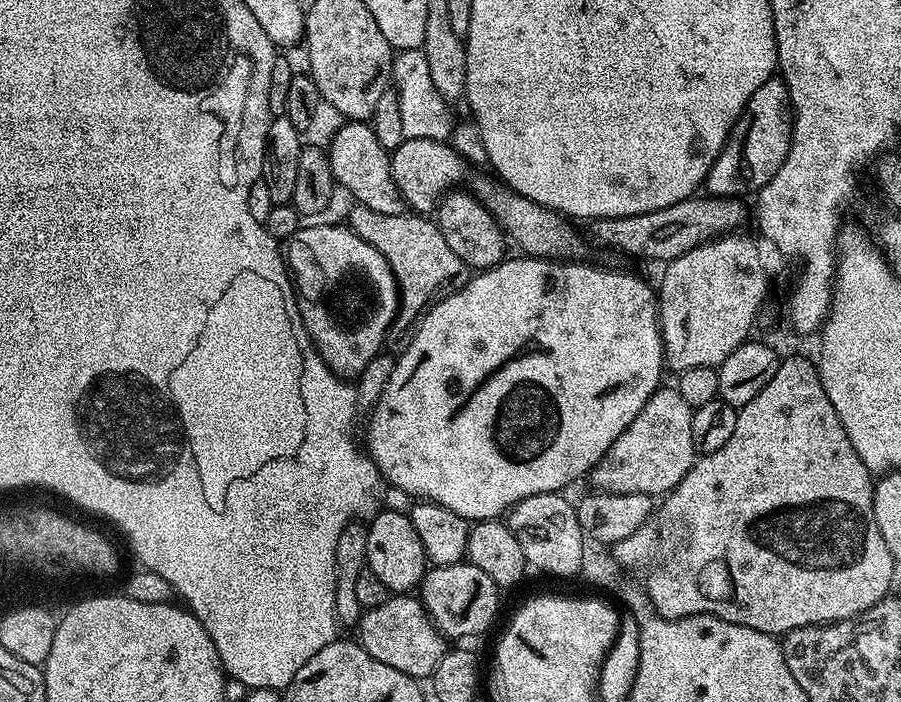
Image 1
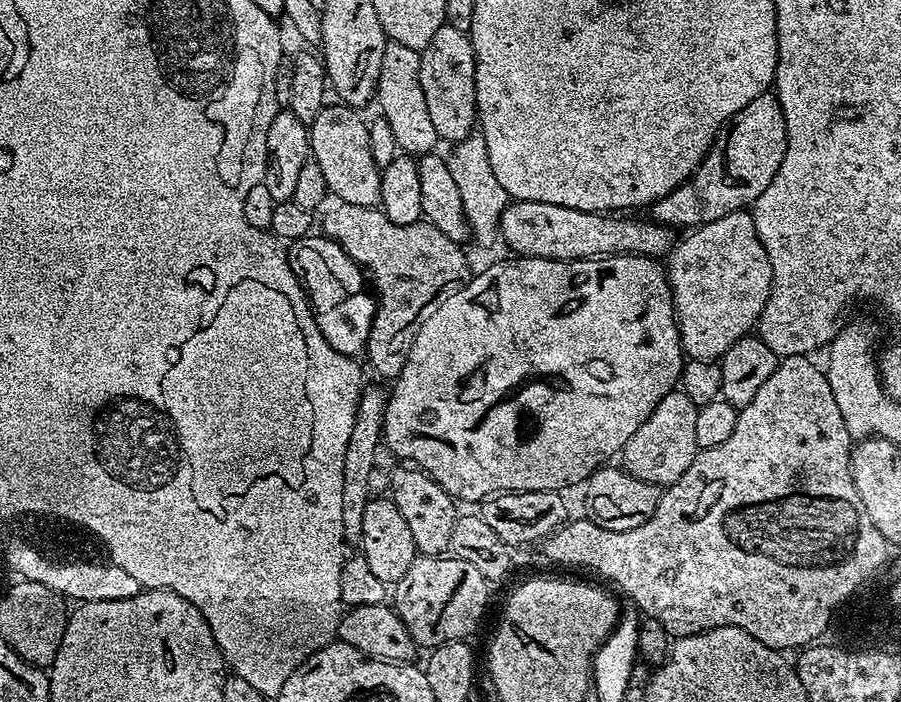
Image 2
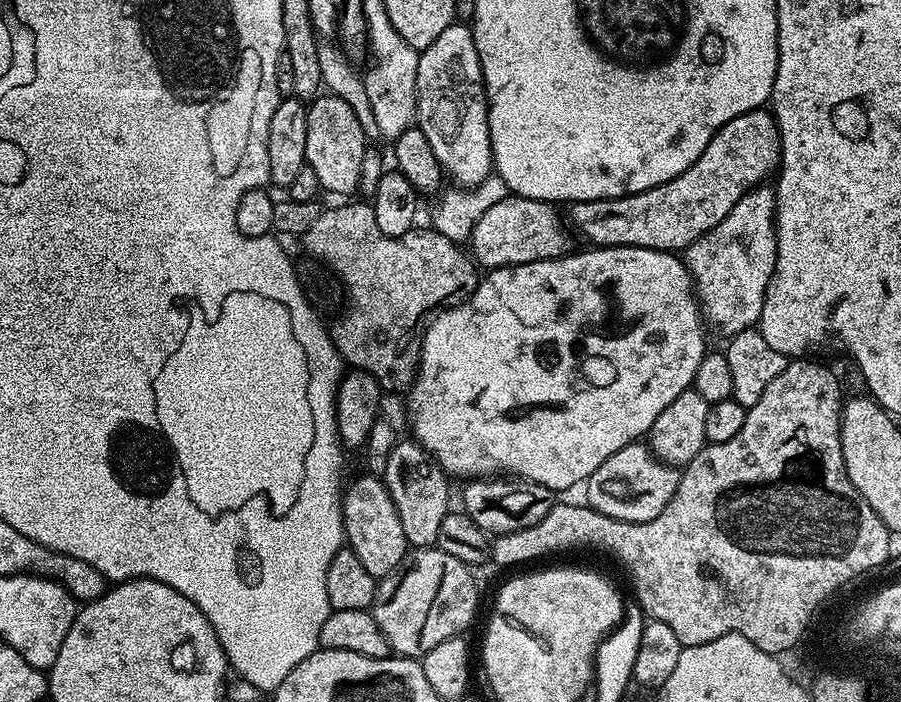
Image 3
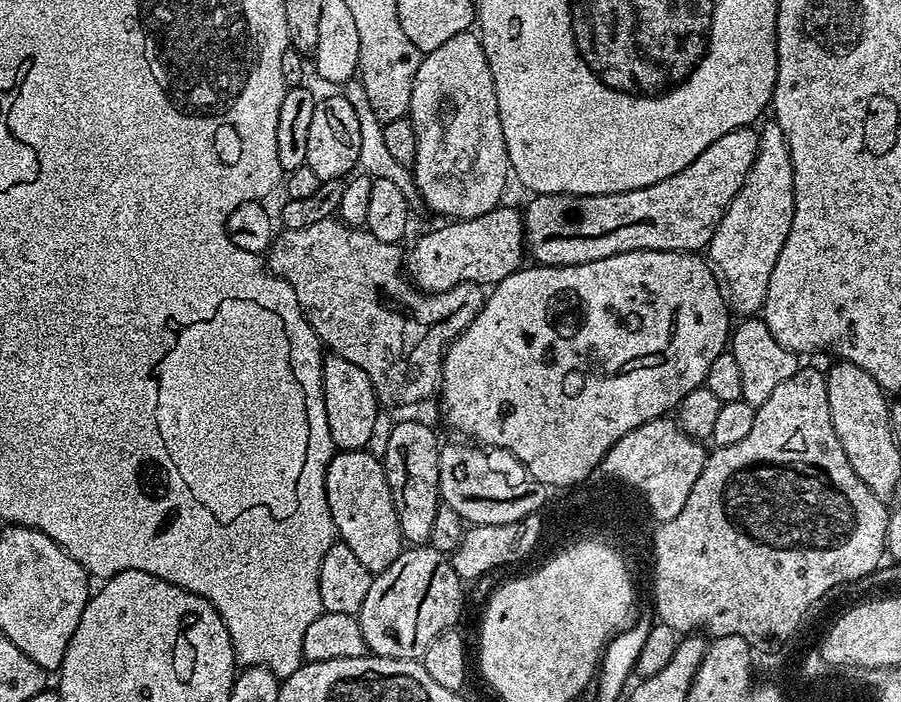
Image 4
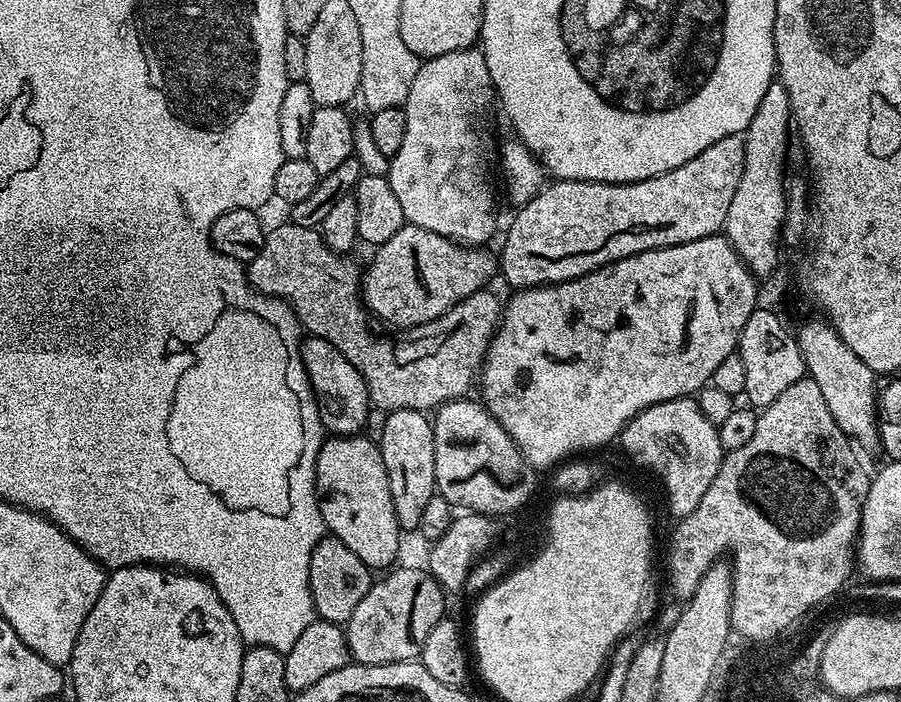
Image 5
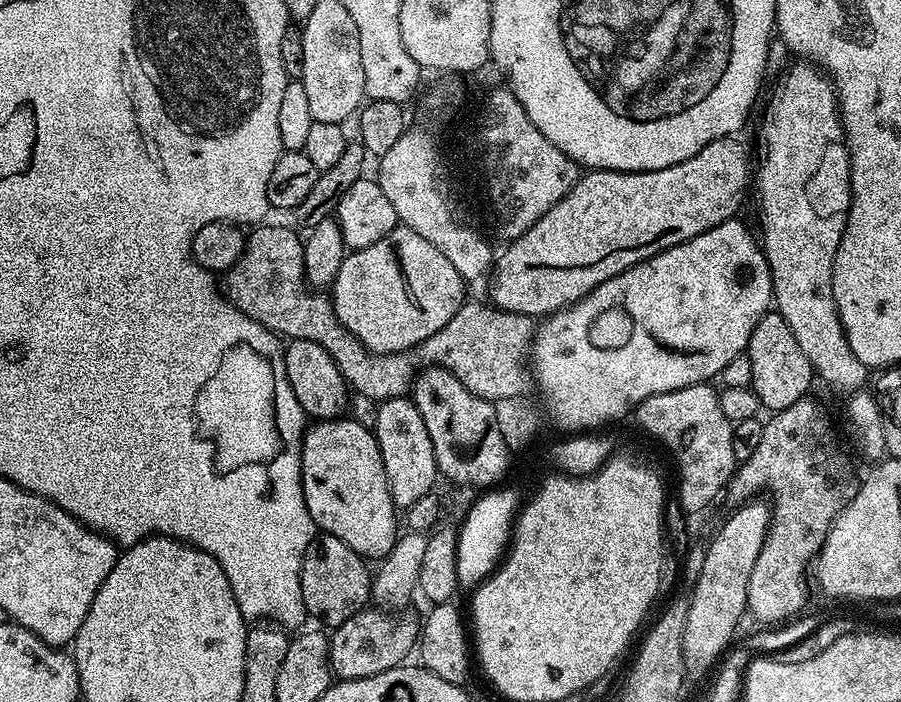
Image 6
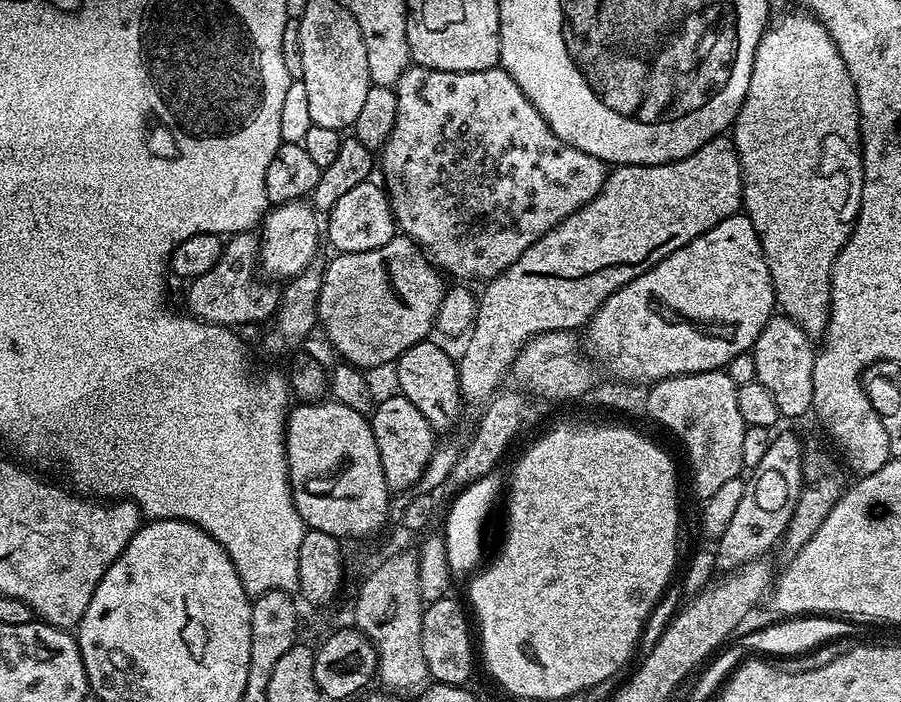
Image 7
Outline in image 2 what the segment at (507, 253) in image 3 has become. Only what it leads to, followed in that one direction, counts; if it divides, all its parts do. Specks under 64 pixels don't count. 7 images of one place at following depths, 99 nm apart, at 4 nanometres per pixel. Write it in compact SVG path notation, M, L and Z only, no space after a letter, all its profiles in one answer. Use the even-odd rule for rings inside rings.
M512 200L501 215L499 235L516 256L551 260L595 260L601 256L667 257L674 247L673 229L651 218L627 220L624 214L574 210L550 202Z

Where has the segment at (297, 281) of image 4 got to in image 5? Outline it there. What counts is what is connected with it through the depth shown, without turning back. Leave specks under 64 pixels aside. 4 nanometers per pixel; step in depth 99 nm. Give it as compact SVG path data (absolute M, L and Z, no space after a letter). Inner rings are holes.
M285 222L285 224L278 225L273 232L271 229L271 231L265 235L262 250L258 250L258 254L254 259L247 261L246 271L248 273L248 282L255 291L262 293L264 296L275 296L276 299L283 300L284 303L292 306L292 311L295 312L296 317L300 319L303 331L307 333L308 336L324 338L326 341L330 342L335 349L342 352L343 357L358 370L359 374L362 374L362 378L364 378L366 382L366 389L369 390L371 403L375 405L377 409L378 407L384 408L383 411L385 413L397 412L398 410L418 410L419 412L427 413L429 410L435 410L439 408L440 405L446 404L450 400L458 400L467 397L469 393L471 393L468 391L470 391L471 388L473 391L474 385L477 383L481 367L484 363L484 355L488 352L488 343L490 343L492 337L495 336L496 329L499 328L502 323L502 300L499 300L494 293L488 292L489 290L481 290L474 294L470 294L466 298L462 298L462 302L458 302L450 310L446 310L446 314L442 314L438 318L434 318L430 322L426 322L417 328L407 329L407 331L401 335L404 337L402 337L397 344L392 340L387 340L384 336L380 336L376 340L375 334L372 333L371 326L368 325L368 320L370 321L369 313L366 311L361 297L358 295L362 288L361 269L356 269L355 262L348 259L352 258L338 252L331 252L322 237L320 237L317 229L303 228L297 224Z

